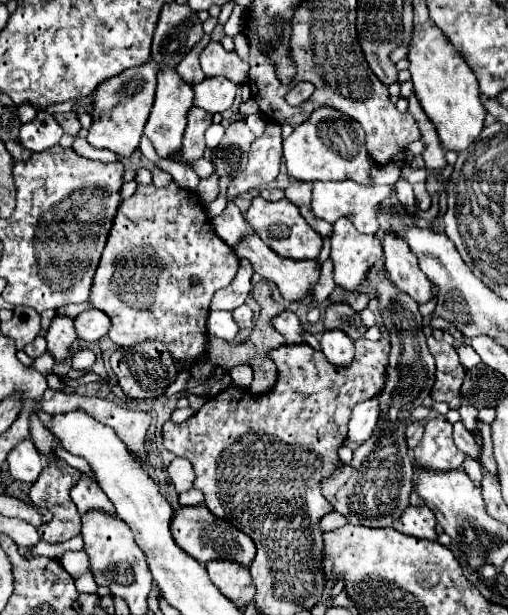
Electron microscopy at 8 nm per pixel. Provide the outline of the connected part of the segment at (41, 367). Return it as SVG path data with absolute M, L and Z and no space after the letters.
M45 353L45 355L41 355L41 357L37 357L33 361L33 369L41 371L43 377L47 377L49 373L53 373L53 365L55 365L55 361L53 361L53 357L49 353Z

